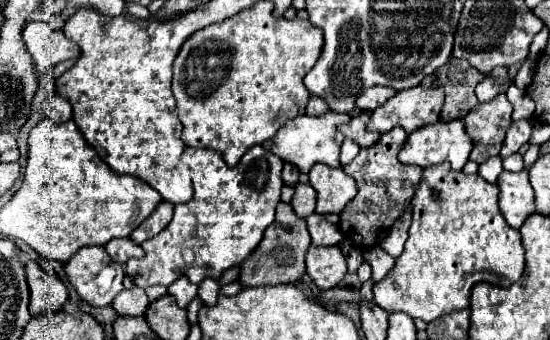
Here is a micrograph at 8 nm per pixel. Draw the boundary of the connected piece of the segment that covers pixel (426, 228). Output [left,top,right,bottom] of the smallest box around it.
[373,167,525,323]

